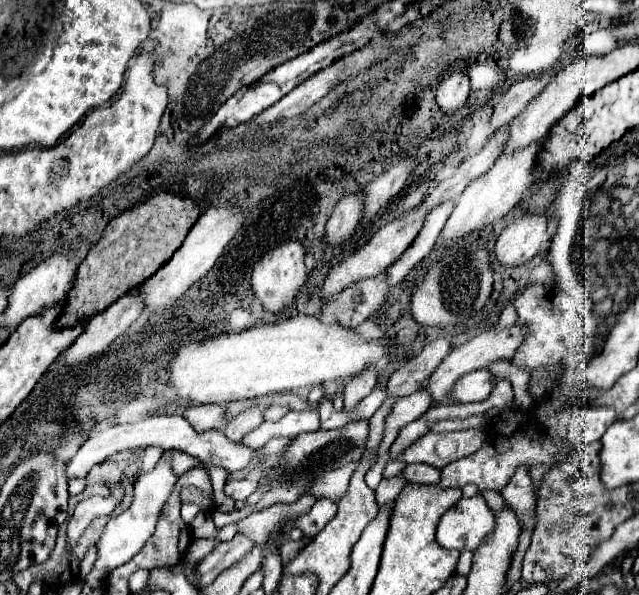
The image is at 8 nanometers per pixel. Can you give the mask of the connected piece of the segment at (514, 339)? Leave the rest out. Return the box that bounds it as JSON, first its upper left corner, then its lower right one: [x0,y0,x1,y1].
[427,323,525,401]

